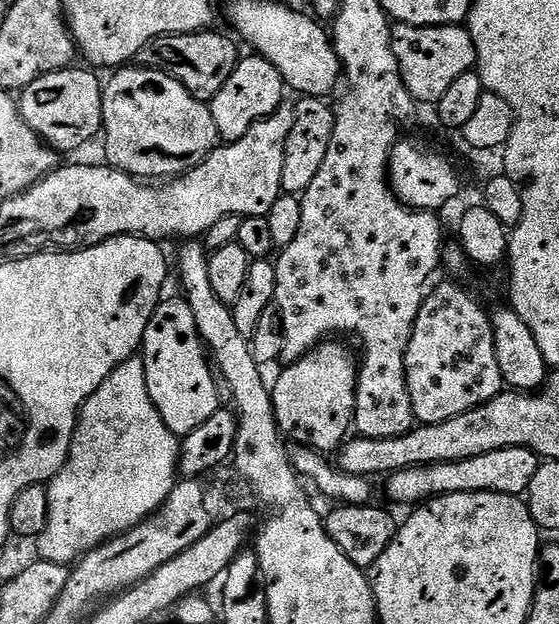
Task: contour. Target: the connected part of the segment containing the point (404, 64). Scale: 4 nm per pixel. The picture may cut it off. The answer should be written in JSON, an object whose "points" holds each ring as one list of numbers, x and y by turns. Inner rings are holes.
{"points":[[396,23,391,29,391,49,411,97,420,105,438,105,441,94,453,86,453,81,477,64,473,38,466,27,458,24,434,28]]}

